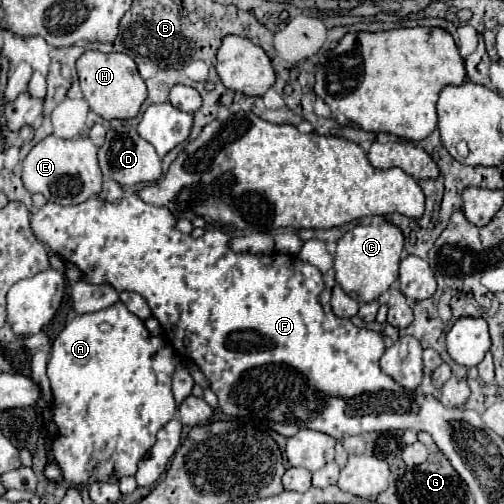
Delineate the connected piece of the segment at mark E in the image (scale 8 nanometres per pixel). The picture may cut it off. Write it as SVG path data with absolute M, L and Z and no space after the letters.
M57 136L43 138L23 160L23 184L31 194L41 192L49 202L61 206L81 204L91 196L97 196L103 184L103 176L97 164L97 146L87 136L71 140L63 140Z

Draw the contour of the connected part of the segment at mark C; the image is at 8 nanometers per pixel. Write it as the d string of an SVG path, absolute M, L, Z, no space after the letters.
M393 222L383 224L357 224L347 230L337 242L335 252L335 278L345 294L351 294L359 302L377 300L399 278L399 262L403 252L403 232Z

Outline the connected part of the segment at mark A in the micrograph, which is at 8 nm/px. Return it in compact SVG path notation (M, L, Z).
M123 302L93 314L75 316L67 322L63 332L53 340L47 376L55 400L53 420L59 428L53 456L69 484L91 486L95 482L119 482L125 476L135 476L139 462L149 456L157 432L175 418L177 404L171 394L171 376L177 364L179 356L175 350L161 336L151 336L143 320L131 314Z

